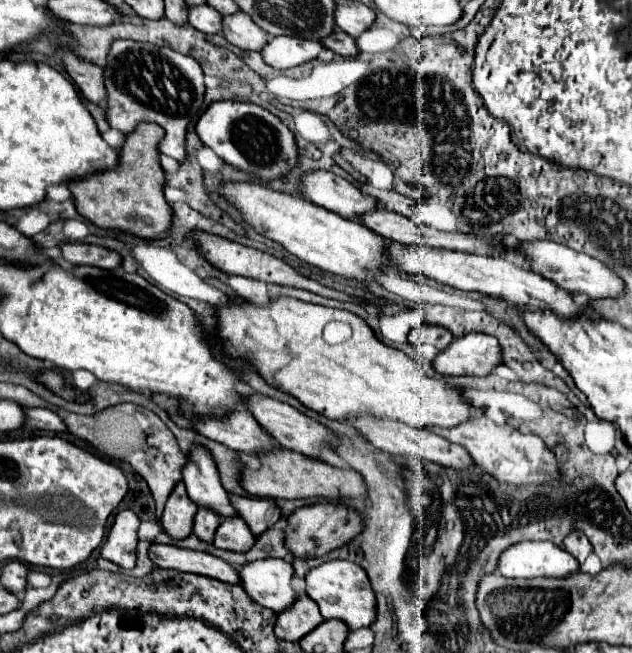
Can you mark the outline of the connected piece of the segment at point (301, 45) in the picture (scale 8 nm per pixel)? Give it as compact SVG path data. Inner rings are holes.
M272 36L268 44L260 50L260 54L264 62L272 68L292 68L316 58L320 50L324 50L320 42L292 36Z

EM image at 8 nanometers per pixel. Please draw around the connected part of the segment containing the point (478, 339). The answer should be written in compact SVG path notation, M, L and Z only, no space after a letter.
M470 332L440 350L432 366L442 376L486 376L500 364L502 350L494 336Z

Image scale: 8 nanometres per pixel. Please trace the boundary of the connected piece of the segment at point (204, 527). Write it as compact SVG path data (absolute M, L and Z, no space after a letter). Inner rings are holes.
M198 508L196 518L194 518L194 534L200 540L212 542L218 526L220 526L220 516L216 512L212 512L210 508Z

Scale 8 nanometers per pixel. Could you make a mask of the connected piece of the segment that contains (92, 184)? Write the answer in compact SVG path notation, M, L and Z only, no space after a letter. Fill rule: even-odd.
M140 124L126 136L126 144L120 152L120 164L116 170L98 172L84 180L68 182L74 194L76 210L80 216L104 230L128 232L144 240L158 240L172 230L174 210L164 198L166 174L158 160L158 142L164 138L164 128L156 124Z

